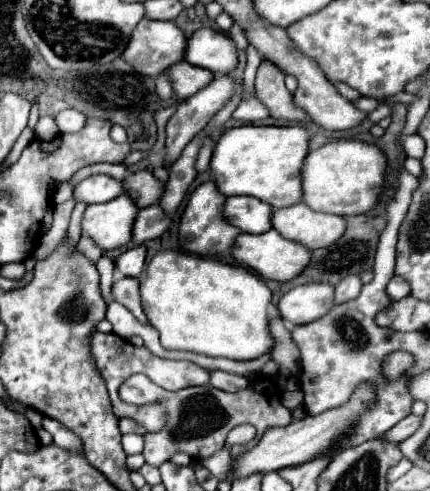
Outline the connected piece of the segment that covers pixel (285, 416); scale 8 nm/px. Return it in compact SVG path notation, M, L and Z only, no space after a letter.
M134 374L134 376L130 376L130 380L126 380L122 384L120 396L128 404L160 404L166 410L164 428L154 434L150 434L150 432L144 434L144 452L142 454L144 454L146 462L152 466L160 466L162 462L168 462L176 452L184 452L192 460L196 458L198 462L202 462L224 448L226 434L234 426L252 424L256 428L256 438L244 446L230 448L230 456L236 460L238 456L242 456L242 452L248 452L254 444L258 444L258 440L262 438L262 434L268 428L286 426L292 422L290 410L286 410L280 402L280 388L268 378L250 382L250 386L242 392L228 394L210 384L192 386L192 388L178 390L178 392L168 392L168 390L156 386L154 382L150 382L144 374Z

